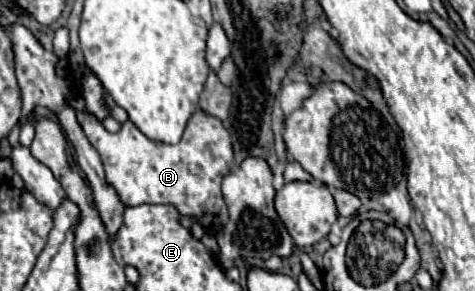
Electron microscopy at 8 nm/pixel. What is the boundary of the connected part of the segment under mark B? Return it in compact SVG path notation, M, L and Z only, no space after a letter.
M77 110L77 120L87 140L101 156L107 182L115 186L125 206L173 204L177 206L179 214L195 216L207 234L215 234L221 230L225 218L229 218L221 194L221 182L223 176L227 176L235 166L235 162L229 132L217 118L197 110L187 122L181 142L175 146L149 140L129 120L117 134L109 134L103 128L101 120L97 120L91 112Z

